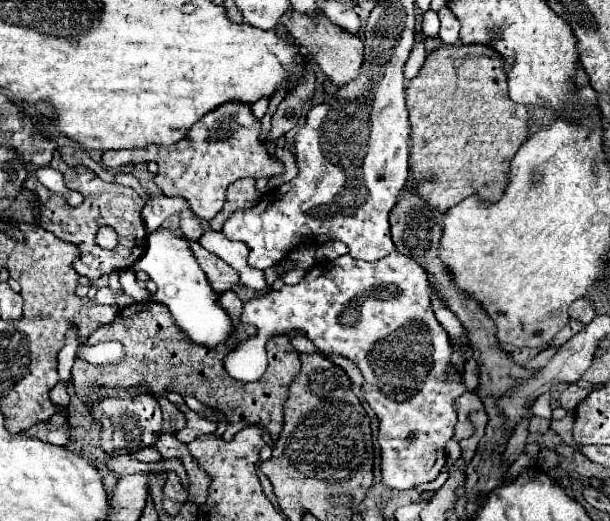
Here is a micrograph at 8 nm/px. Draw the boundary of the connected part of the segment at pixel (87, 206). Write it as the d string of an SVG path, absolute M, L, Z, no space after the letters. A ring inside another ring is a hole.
M55 153L53 161L49 165L63 173L67 189L79 191L83 195L83 203L77 209L69 207L65 197L49 191L45 185L41 185L33 173L29 173L29 177L25 181L25 187L29 191L33 191L37 195L37 199L39 199L37 201L37 213L35 213L39 225L45 227L47 231L51 231L55 237L77 245L79 255L77 255L77 261L73 261L73 269L79 275L85 275L91 281L99 279L105 273L131 269L141 259L141 253L145 253L145 245L147 245L147 239L145 239L147 229L145 229L145 223L143 223L143 217L141 217L141 209L145 205L143 197L131 187L121 187L117 183L101 181L91 169L87 169L83 165L69 167L61 159L59 153ZM103 225L113 227L115 233L117 233L117 247L111 249L111 251L101 249L95 243L95 235L97 235L99 227L103 227Z

